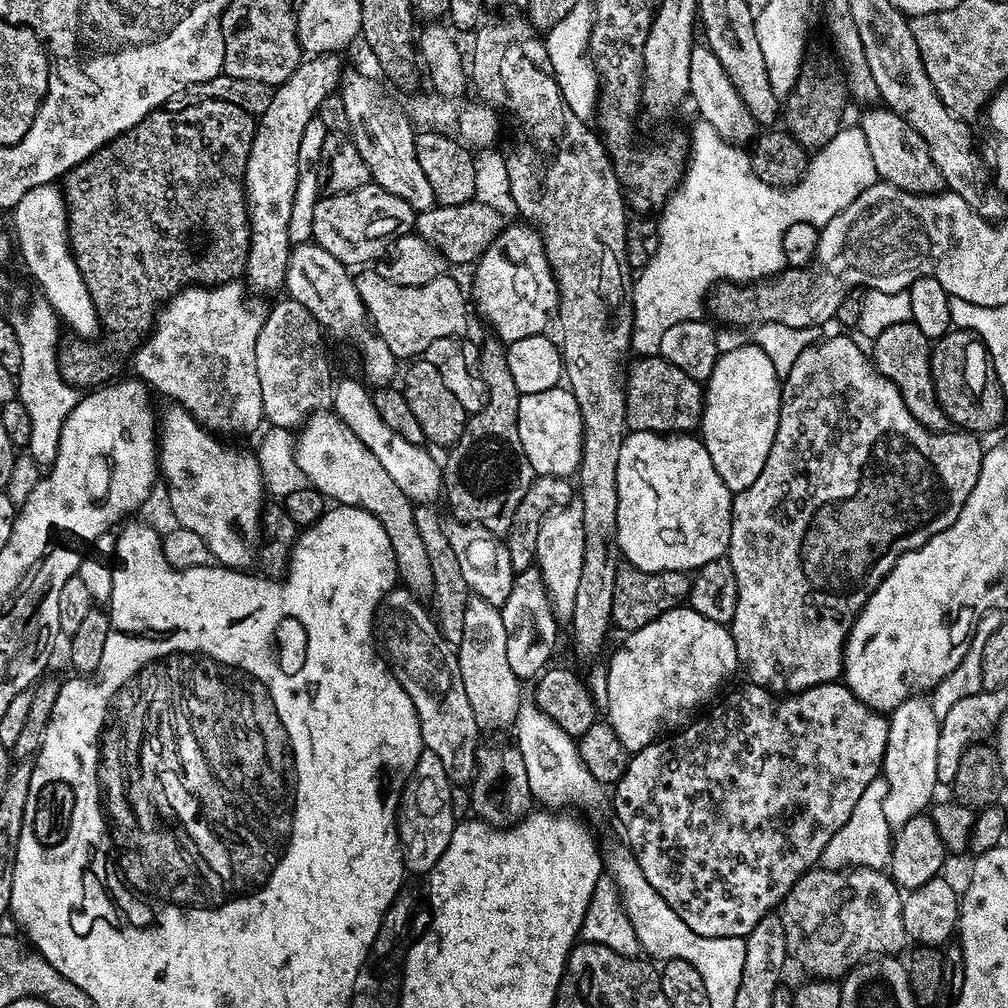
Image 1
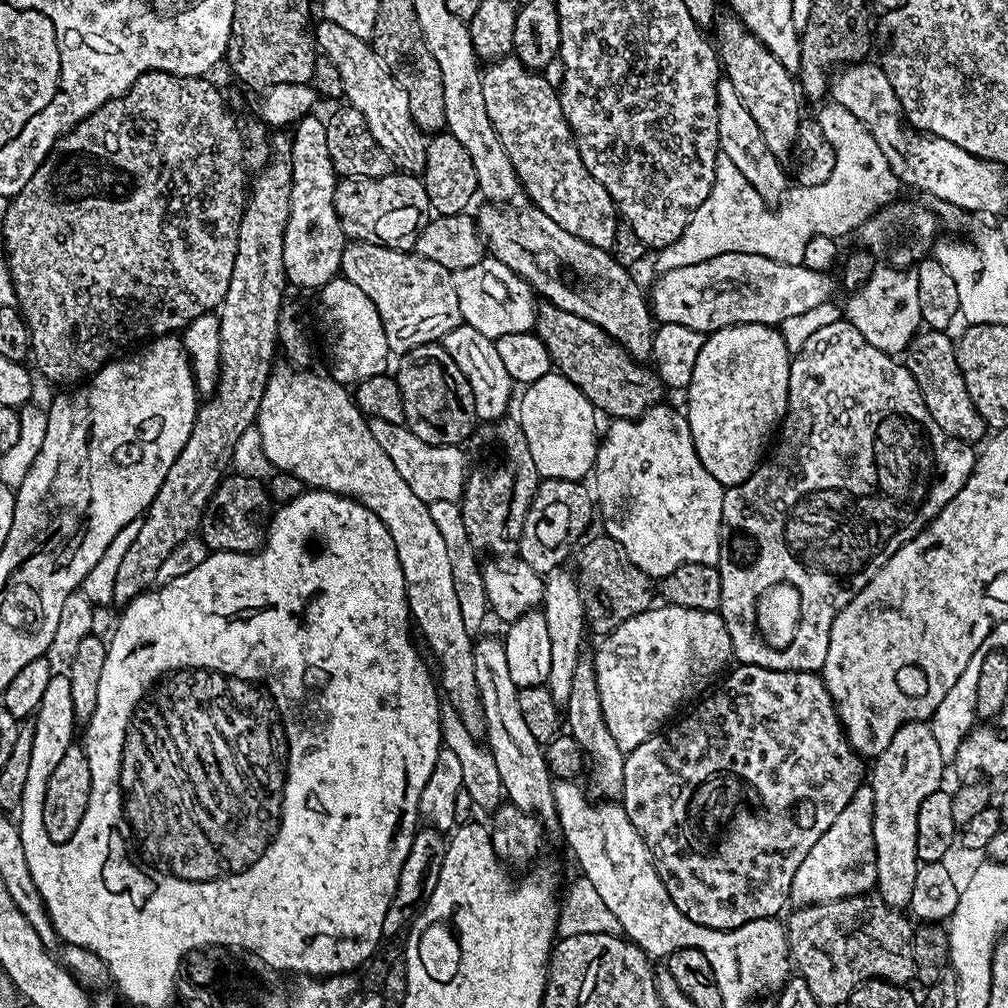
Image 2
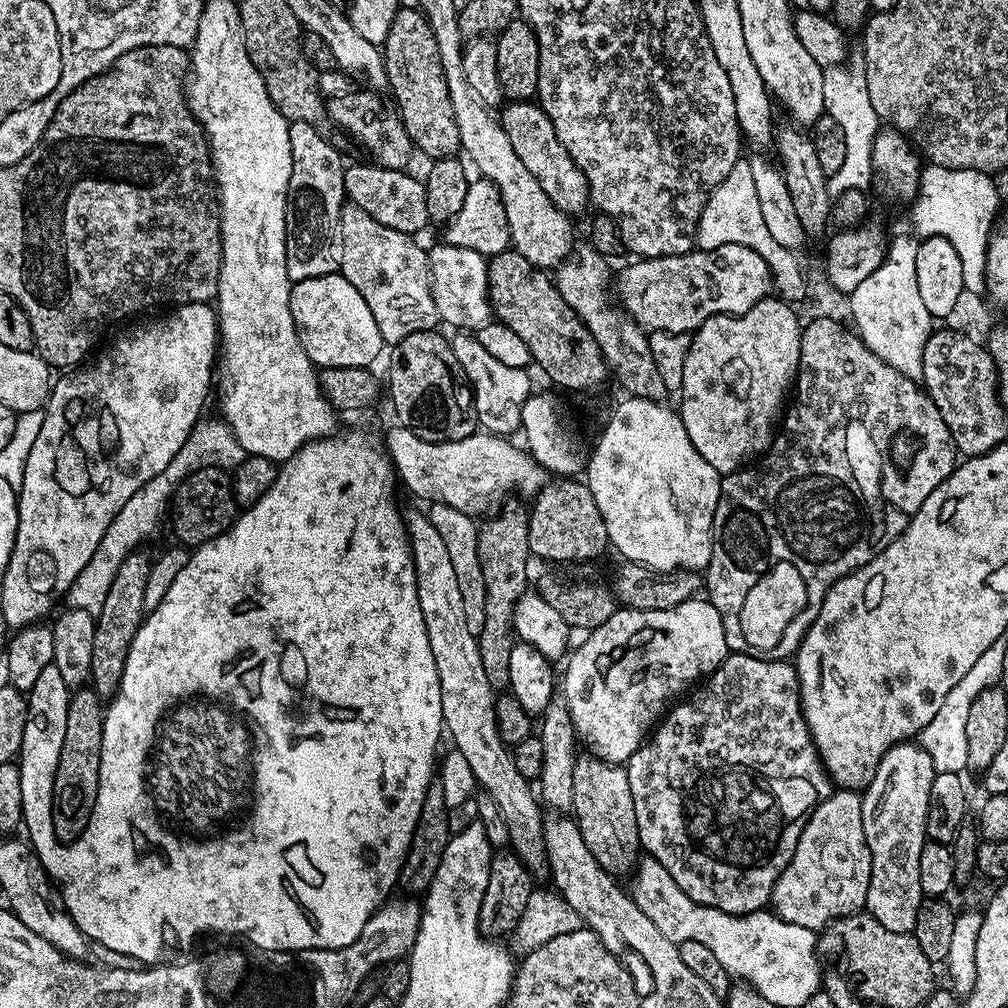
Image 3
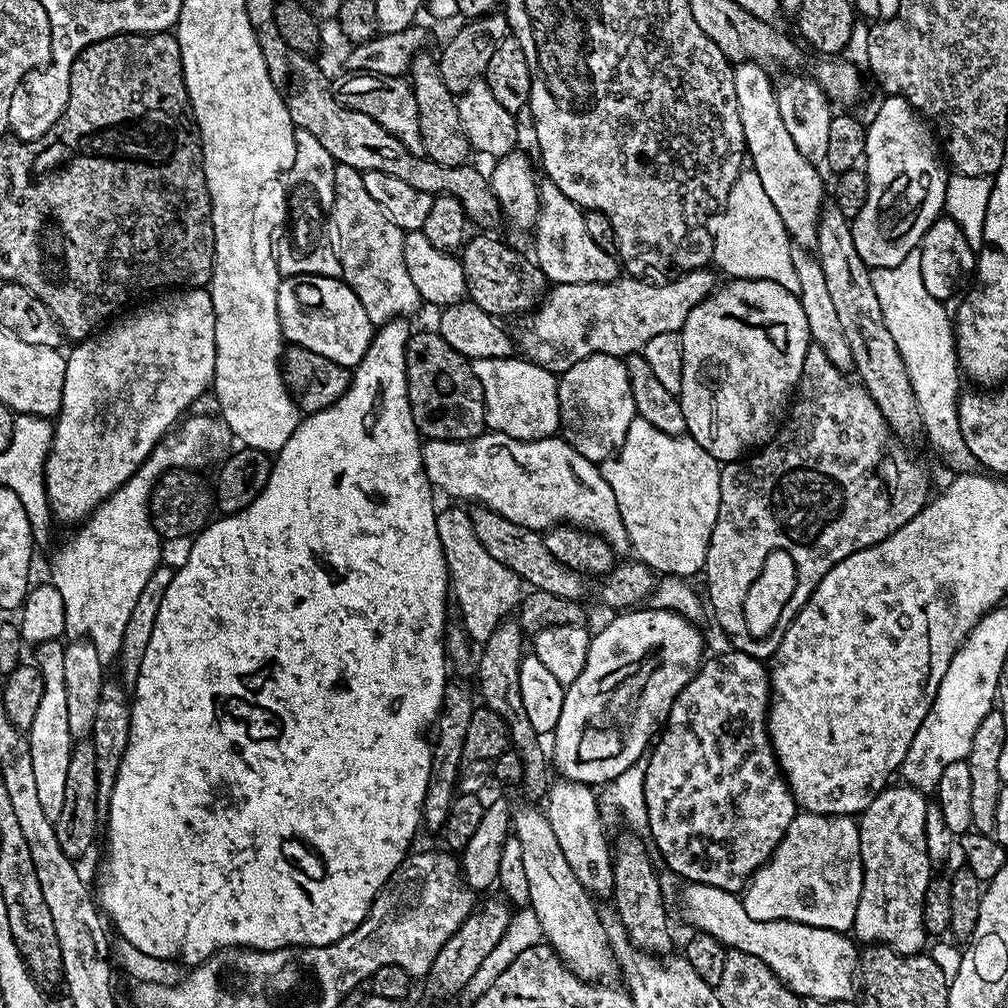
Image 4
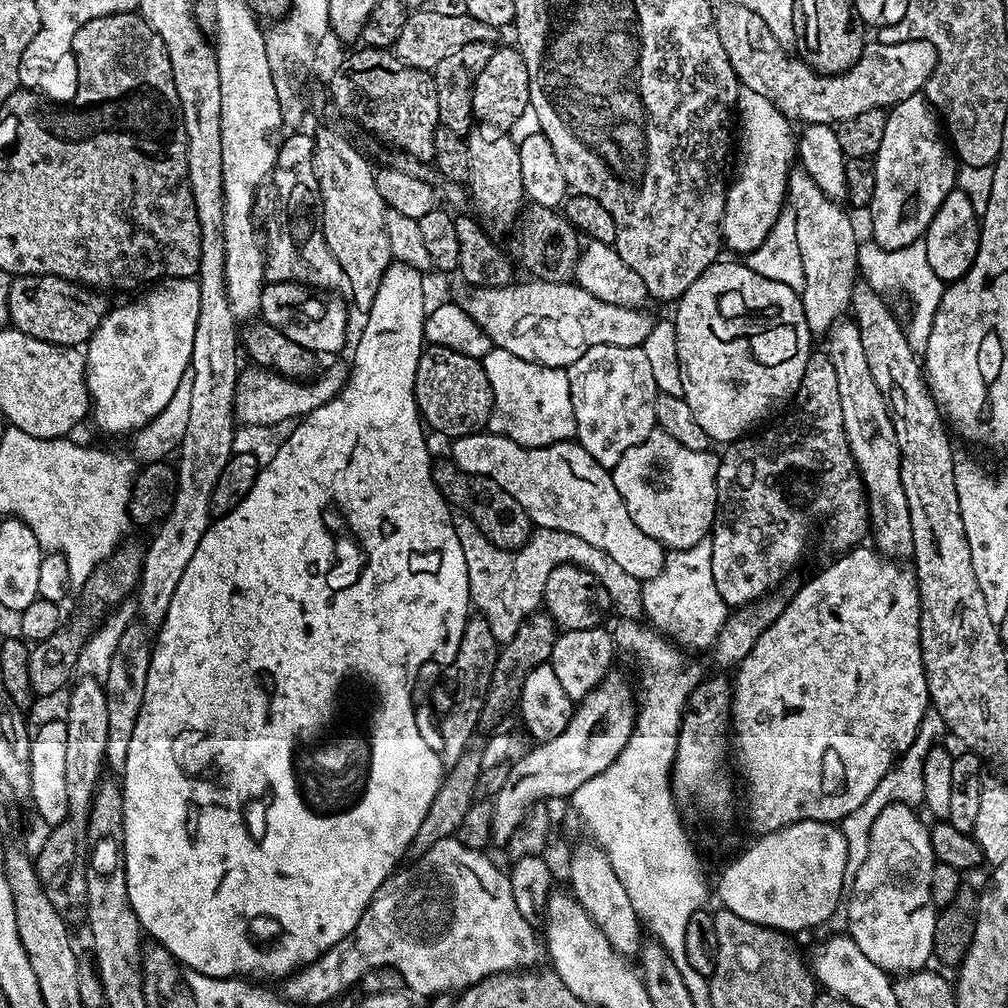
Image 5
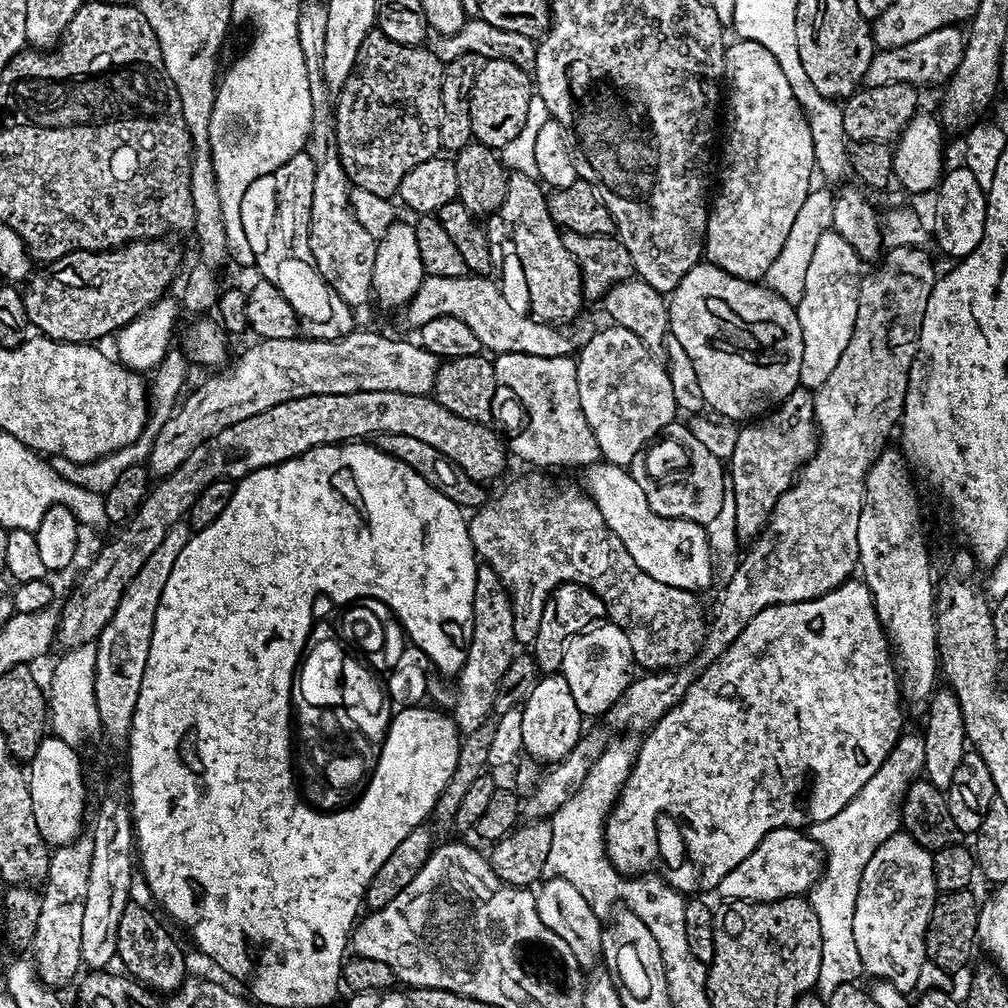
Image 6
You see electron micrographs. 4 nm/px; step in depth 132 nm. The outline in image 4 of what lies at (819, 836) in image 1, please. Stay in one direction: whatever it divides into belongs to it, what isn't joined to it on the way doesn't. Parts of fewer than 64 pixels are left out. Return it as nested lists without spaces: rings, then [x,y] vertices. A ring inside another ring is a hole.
[[[727,650],[721,656],[709,655],[701,663],[692,681],[676,695],[676,701],[672,703],[672,709],[666,723],[663,725],[664,733],[651,745],[644,764],[644,802],[648,815],[647,835],[652,835],[664,864],[672,872],[681,876],[681,881],[693,884],[705,884],[706,886],[718,886],[718,890],[739,893],[752,879],[755,872],[763,866],[774,854],[778,842],[786,834],[790,822],[796,817],[798,805],[792,791],[784,780],[784,773],[780,770],[780,763],[776,760],[776,751],[772,748],[772,739],[768,736],[768,705],[772,694],[770,672],[765,661],[754,658],[745,652]]]

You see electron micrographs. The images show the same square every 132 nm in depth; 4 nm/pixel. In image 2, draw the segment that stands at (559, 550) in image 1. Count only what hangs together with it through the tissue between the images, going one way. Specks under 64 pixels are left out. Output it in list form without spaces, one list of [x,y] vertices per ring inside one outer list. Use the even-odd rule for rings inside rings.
[[[557,570],[544,576],[544,599],[542,611],[546,618],[546,630],[550,633],[550,674],[547,687],[554,702],[567,705],[570,698],[571,683],[574,680],[574,669],[582,655],[580,647],[584,644],[584,603],[580,598],[580,585],[571,571]]]

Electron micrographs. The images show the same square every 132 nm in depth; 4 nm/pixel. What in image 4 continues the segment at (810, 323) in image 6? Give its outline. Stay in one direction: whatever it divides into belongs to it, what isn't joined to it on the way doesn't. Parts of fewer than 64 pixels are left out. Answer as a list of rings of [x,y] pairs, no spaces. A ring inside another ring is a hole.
[[[739,61],[734,67],[734,90],[738,99],[739,117],[742,121],[745,151],[750,159],[752,170],[758,174],[762,188],[766,191],[767,198],[774,203],[774,208],[778,211],[778,216],[782,218],[783,225],[786,226],[789,239],[800,248],[809,250],[815,249],[817,244],[817,226],[820,224],[820,215],[823,212],[826,201],[826,184],[819,174],[817,165],[802,156],[798,151],[798,146],[787,133],[786,126],[783,125],[782,114],[779,113],[776,86],[771,82],[768,70],[757,61]]]

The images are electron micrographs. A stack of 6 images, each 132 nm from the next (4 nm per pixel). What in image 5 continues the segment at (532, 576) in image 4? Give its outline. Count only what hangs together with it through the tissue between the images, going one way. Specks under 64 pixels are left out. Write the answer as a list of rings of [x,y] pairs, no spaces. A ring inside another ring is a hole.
[[[451,462],[433,463],[432,477],[449,505],[457,513],[469,516],[478,526],[480,533],[496,548],[505,548],[507,552],[515,552],[532,535],[534,525],[526,514],[526,510],[522,510],[522,506],[518,506],[518,502],[514,502],[514,498],[510,498],[510,494],[506,494],[506,490],[502,490],[498,482],[485,476],[475,476],[464,472]]]

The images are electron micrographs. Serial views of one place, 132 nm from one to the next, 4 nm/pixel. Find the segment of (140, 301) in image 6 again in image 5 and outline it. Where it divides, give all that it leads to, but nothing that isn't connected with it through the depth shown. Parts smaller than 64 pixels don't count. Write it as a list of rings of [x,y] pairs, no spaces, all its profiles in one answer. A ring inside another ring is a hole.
[[[18,276],[10,286],[11,327],[36,340],[61,346],[84,346],[110,311],[99,291],[60,276]]]

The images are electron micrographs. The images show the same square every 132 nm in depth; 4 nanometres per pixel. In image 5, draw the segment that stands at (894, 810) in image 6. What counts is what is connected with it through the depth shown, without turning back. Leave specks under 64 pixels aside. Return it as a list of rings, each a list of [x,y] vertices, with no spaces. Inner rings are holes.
[[[934,710],[925,712],[914,742],[898,757],[896,763],[892,765],[892,769],[882,778],[882,782],[878,782],[878,786],[874,786],[874,794],[870,794],[870,798],[866,798],[866,802],[862,802],[862,806],[858,806],[858,810],[846,814],[843,820],[839,821],[838,827],[846,838],[846,850],[848,851],[845,881],[851,882],[858,874],[858,870],[862,870],[862,862],[866,862],[866,850],[870,848],[870,830],[874,826],[874,818],[878,818],[878,814],[882,814],[882,810],[886,810],[886,806],[891,804],[923,805],[922,766],[926,762],[926,756],[930,754],[930,750],[941,743],[940,735],[945,735],[945,732],[944,720],[941,716]]]

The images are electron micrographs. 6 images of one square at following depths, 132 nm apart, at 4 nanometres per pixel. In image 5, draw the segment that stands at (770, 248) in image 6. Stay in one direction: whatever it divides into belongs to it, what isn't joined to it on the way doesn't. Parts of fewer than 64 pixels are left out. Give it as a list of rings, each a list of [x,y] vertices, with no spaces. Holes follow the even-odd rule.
[[[747,90],[741,91],[738,101],[738,116],[744,119],[744,157],[740,160],[740,173],[736,176],[736,181],[729,183],[724,197],[724,221],[720,224],[722,233],[722,244],[729,253],[747,254],[758,250],[762,242],[770,234],[770,230],[776,225],[776,219],[780,217],[781,212],[785,211],[786,201],[788,199],[788,178],[794,171],[794,161],[798,156],[798,136],[792,128],[793,121],[787,116],[783,116],[770,102],[770,98],[762,98],[762,94],[754,94]]]

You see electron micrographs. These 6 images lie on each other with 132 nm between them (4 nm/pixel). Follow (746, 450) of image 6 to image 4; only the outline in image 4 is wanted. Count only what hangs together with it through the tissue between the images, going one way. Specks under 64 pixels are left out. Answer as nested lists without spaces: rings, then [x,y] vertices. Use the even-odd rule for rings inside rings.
[[[809,343],[790,415],[783,421],[778,435],[747,458],[725,463],[720,470],[718,518],[702,569],[702,576],[708,579],[706,600],[721,630],[728,635],[729,645],[737,652],[742,652],[744,646],[746,654],[762,661],[775,656],[804,601],[814,594],[818,582],[826,578],[831,568],[838,566],[842,558],[850,558],[850,554],[894,534],[894,530],[917,516],[930,499],[928,476],[923,466],[904,448],[898,449],[896,456],[888,452],[890,429],[882,418],[882,410],[878,410],[863,384],[844,376],[847,376],[845,369],[834,366],[817,344]],[[775,552],[784,554],[788,559],[785,561],[790,562],[800,584],[800,594],[784,598],[784,612],[772,640],[764,640],[756,646],[742,630],[742,606],[746,598],[763,593],[764,567]]]

